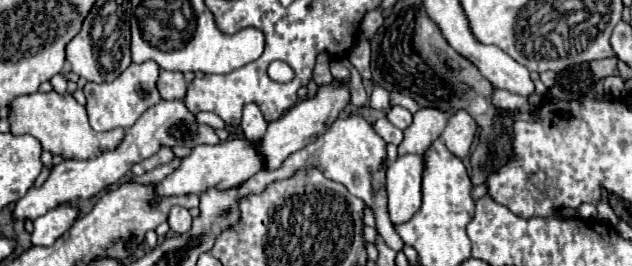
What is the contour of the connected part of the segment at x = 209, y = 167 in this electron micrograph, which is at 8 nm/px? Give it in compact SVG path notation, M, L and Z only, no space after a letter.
M232 138L214 146L202 144L192 150L190 156L186 156L180 164L180 168L166 176L158 186L156 194L158 196L170 196L170 194L202 194L206 188L216 186L216 188L228 188L228 186L238 186L248 176L260 172L266 164L266 158L260 152L260 142L250 142L246 138Z

